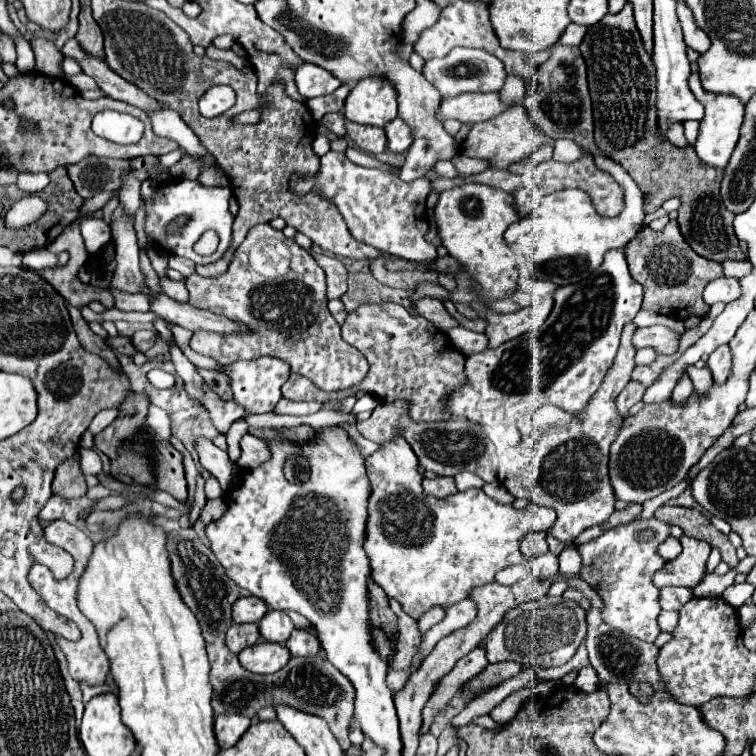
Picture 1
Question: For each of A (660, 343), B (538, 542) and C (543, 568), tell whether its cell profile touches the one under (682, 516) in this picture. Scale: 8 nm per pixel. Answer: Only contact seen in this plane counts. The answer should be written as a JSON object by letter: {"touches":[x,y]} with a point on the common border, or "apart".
{"A":"apart","B":"apart","C":"apart"}

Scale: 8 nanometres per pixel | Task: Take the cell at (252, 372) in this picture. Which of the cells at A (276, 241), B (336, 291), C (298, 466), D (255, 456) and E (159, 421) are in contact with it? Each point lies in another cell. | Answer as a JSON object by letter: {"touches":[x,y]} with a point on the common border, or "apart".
{"A":{"touches":[261,356]},"B":"apart","C":"apart","D":"apart","E":"apart"}

